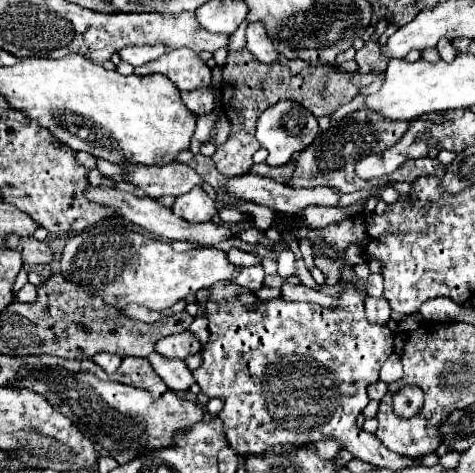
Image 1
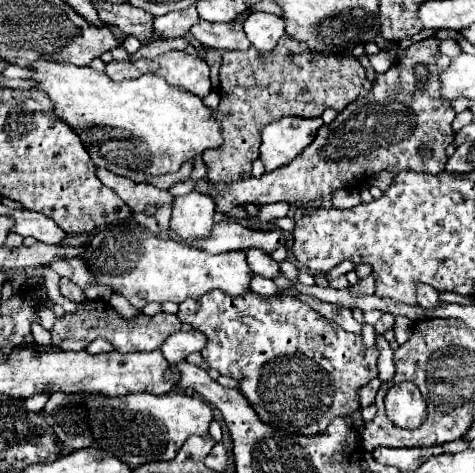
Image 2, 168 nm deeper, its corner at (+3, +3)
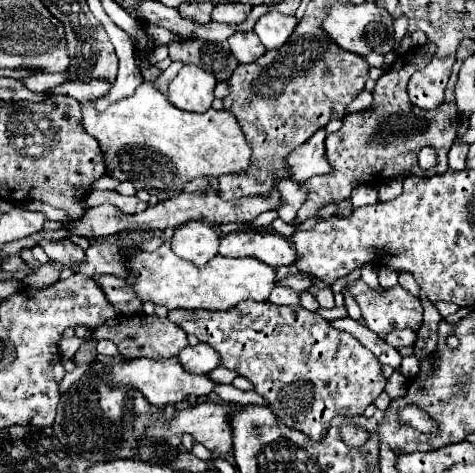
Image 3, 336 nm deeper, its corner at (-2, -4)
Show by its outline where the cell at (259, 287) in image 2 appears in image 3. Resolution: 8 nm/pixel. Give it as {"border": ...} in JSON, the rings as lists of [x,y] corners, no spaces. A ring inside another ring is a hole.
{"border":[[[275,285],[271,295],[269,295],[269,301],[275,305],[299,305],[299,293],[295,293],[289,287]]]}

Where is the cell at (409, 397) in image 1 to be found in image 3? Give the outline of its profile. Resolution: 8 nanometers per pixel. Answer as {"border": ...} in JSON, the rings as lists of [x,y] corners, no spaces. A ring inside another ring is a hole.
{"border":[[[409,405],[401,409],[401,419],[421,433],[437,433],[437,425],[433,423],[433,419],[429,419],[429,415],[425,415],[419,407]]]}

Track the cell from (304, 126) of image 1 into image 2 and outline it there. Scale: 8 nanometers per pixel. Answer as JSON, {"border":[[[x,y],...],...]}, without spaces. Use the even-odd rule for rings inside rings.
{"border":[[[284,116],[266,124],[260,132],[260,160],[264,162],[266,172],[276,170],[278,166],[294,160],[316,136],[316,130],[322,126],[322,118],[298,118]]]}

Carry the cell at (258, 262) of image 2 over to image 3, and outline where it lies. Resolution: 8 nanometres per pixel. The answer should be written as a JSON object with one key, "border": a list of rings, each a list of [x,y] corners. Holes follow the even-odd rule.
{"border":[[[297,273],[297,275],[289,275],[289,277],[285,277],[285,279],[281,281],[281,285],[291,287],[293,291],[301,293],[301,291],[309,291],[311,285],[313,285],[313,281],[311,281],[311,277],[305,275],[305,273]]]}

